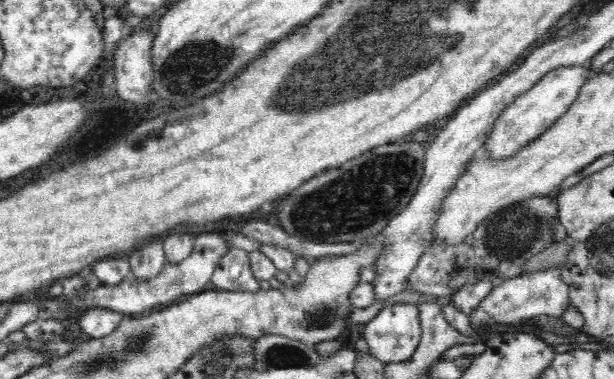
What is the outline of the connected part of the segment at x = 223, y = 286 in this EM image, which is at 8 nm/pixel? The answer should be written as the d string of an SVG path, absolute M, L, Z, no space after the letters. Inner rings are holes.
M230 247L214 267L210 287L216 290L256 293L261 289L258 282L250 267L248 252Z

